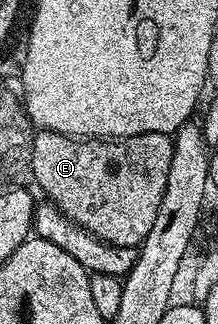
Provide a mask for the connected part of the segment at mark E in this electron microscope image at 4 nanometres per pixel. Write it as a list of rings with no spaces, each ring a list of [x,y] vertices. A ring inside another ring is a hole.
[[[37,129],[32,135],[32,180],[44,189],[43,197],[74,220],[74,224],[86,228],[103,242],[139,247],[154,225],[154,216],[158,216],[158,204],[162,204],[162,192],[166,192],[166,176],[170,176],[171,155],[172,138],[158,132],[105,140],[73,138],[71,134]]]

